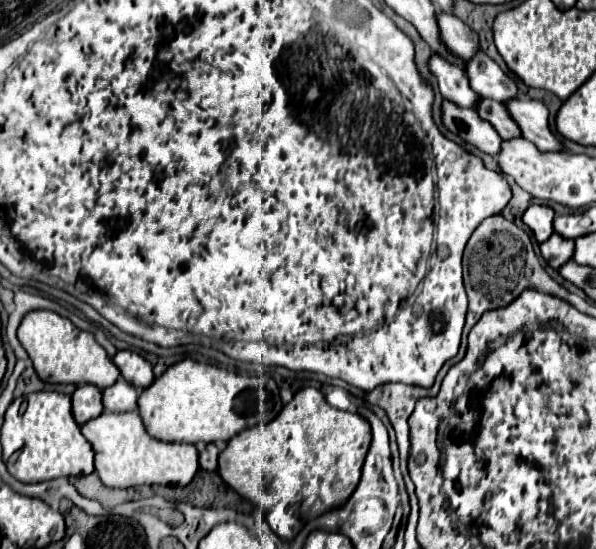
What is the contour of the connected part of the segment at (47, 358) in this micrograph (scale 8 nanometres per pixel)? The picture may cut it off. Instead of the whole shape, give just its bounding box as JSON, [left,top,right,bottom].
[17,310,121,388]

